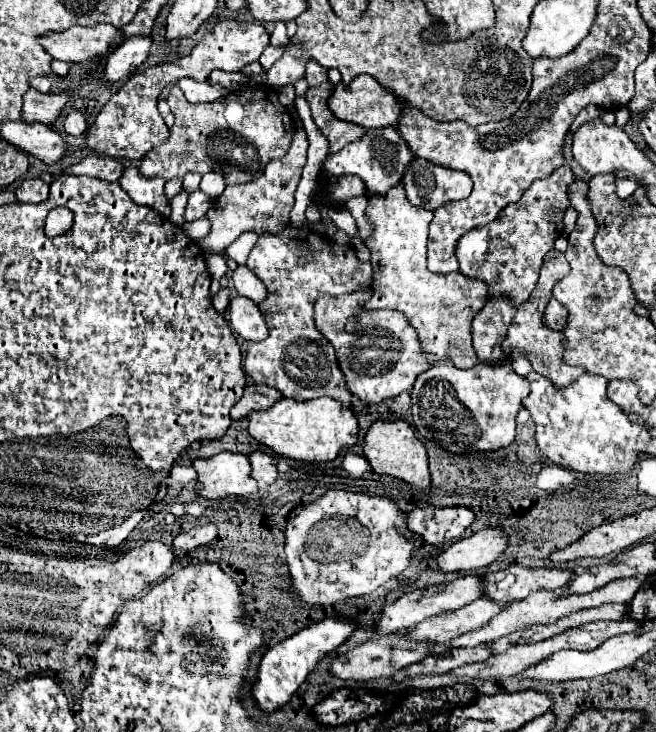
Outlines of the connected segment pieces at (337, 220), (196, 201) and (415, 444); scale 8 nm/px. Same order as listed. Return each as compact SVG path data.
M331 207L328 210L328 215L338 228L342 229L352 240L358 237L356 222L347 209L336 209Z
M194 191L190 193L190 199L188 199L188 205L186 205L186 221L194 221L194 219L200 219L206 215L208 207L212 207L214 199L204 195L202 191Z
M378 419L374 421L366 435L364 435L364 457L368 459L370 467L376 473L386 473L392 477L398 477L418 489L426 489L430 485L430 471L428 471L428 455L420 439L416 439L412 427L404 419L396 421L384 421Z

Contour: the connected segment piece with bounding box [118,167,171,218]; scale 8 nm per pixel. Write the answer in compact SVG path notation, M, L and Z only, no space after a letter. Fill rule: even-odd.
M126 167L118 183L136 205L155 209L163 217L169 218L171 209L164 192L164 179L144 179L136 167Z

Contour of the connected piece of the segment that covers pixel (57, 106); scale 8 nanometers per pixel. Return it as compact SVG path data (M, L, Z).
M28 89L24 95L22 119L52 125L60 115L62 107L66 105L66 101L68 101L66 93L56 95L56 93L40 93L36 89Z

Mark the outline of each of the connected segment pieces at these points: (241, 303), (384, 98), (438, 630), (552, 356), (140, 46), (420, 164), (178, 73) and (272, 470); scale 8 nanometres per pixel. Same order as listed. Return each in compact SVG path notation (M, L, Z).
M232 297L228 305L230 325L244 341L260 341L268 337L268 329L264 323L264 315L252 299Z
M358 75L348 85L344 85L340 81L332 87L334 89L332 89L332 95L328 99L328 107L338 119L344 119L344 121L350 121L350 123L356 123L356 125L362 125L362 127L374 127L374 129L386 127L386 125L396 127L396 123L400 119L400 107L404 105L404 101L396 99L390 91L384 91L374 77Z
M480 597L460 609L442 611L424 623L418 623L408 631L410 639L436 639L440 643L448 643L464 633L482 629L494 615L498 615L508 603L498 603L488 597Z
M552 249L546 257L544 257L544 265L542 265L542 271L540 271L540 279L536 283L536 289L532 291L530 299L524 301L522 305L518 305L518 311L516 311L516 317L502 341L502 351L510 357L510 359L516 359L518 355L526 355L532 365L534 365L534 371L540 371L540 375L548 375L548 379L552 379L556 385L568 385L572 381L576 381L584 369L578 366L570 366L564 363L564 343L566 343L566 335L564 331L554 331L550 327L544 325L544 309L552 297L552 289L554 285L564 277L568 275L570 271L570 265L564 257L564 253Z
M132 35L106 61L104 79L122 81L128 79L148 57L152 47L152 35Z
M416 157L404 173L404 187L412 205L436 209L448 201L468 197L472 191L472 179L468 173L438 167Z
M220 21L194 49L190 55L172 61L172 63L164 63L158 67L150 69L150 79L148 79L148 87L158 87L162 89L166 85L176 83L180 77L192 77L198 81L206 81L206 77L210 75L212 69L224 69L224 71L242 71L246 65L250 65L252 61L258 61L258 57L262 55L264 47L268 45L270 35L266 33L266 29L262 27L262 23L254 21L254 23L238 23L238 21Z
M264 451L250 453L250 465L252 465L252 477L260 483L274 483L276 479L276 459Z

